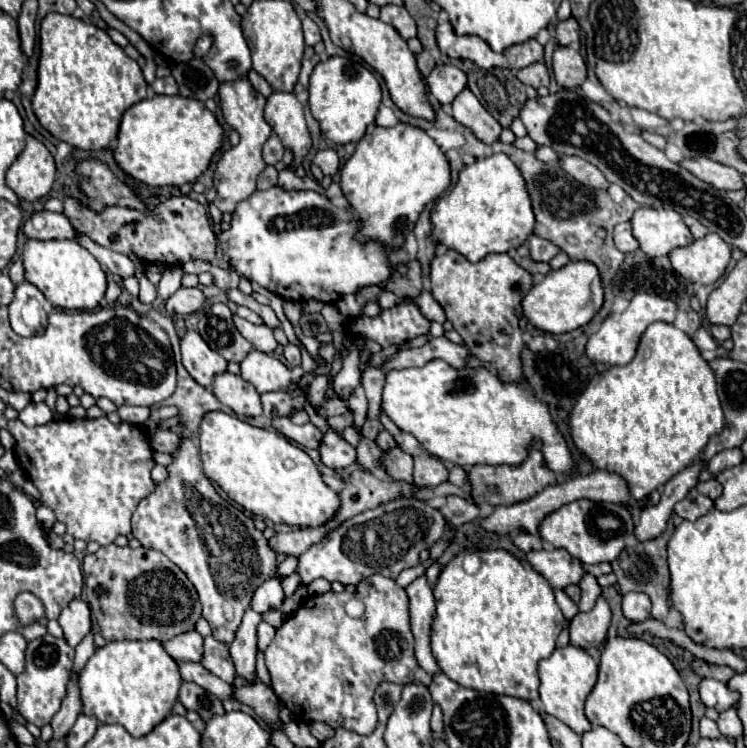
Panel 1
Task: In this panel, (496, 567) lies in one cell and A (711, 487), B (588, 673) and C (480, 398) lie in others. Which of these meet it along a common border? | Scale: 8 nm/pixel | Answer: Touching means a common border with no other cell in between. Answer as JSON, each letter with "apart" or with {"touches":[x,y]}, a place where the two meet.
{"A":"apart","B":{"touches":[538,674]},"C":"apart"}

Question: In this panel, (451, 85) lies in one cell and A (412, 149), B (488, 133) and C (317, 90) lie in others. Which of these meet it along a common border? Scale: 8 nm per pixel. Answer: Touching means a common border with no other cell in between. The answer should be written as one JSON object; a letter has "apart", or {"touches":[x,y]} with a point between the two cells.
{"A":"apart","B":{"touches":[458,94]},"C":"apart"}

